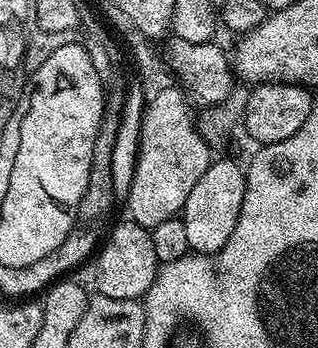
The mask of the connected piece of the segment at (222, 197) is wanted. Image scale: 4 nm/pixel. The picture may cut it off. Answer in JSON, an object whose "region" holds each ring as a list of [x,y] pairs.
{"region":[[[231,159],[212,160],[200,180],[193,185],[181,212],[185,234],[188,235],[188,250],[208,257],[218,254],[236,228],[246,192],[246,172],[241,165],[239,167]]]}

